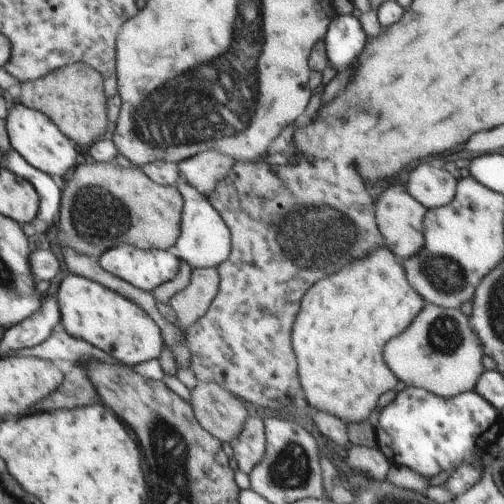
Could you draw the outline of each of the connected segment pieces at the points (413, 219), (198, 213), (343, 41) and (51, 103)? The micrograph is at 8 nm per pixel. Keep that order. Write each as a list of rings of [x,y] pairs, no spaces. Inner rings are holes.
[[[400,186],[388,188],[376,202],[375,219],[385,238],[385,245],[398,259],[407,261],[425,247],[425,226],[423,225],[427,208],[422,206],[410,193]]]
[[[178,177],[176,186],[182,195],[184,206],[181,212],[181,233],[172,251],[193,269],[217,267],[230,254],[228,226],[220,217],[220,213],[212,206],[208,197],[198,192],[184,177]]]
[[[337,14],[327,30],[326,50],[330,62],[336,64],[338,70],[350,68],[366,44],[367,34],[358,19],[353,15]]]
[[[83,62],[61,66],[33,81],[24,81],[18,101],[28,108],[43,112],[74,144],[91,146],[108,130],[107,96],[103,76]]]

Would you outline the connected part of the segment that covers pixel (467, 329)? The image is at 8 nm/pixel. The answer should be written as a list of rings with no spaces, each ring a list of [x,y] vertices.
[[[425,303],[414,320],[397,337],[384,345],[383,357],[390,370],[408,387],[420,387],[432,394],[453,397],[466,391],[474,391],[478,377],[484,372],[483,350],[478,335],[472,330],[469,317],[460,309],[444,308]]]

